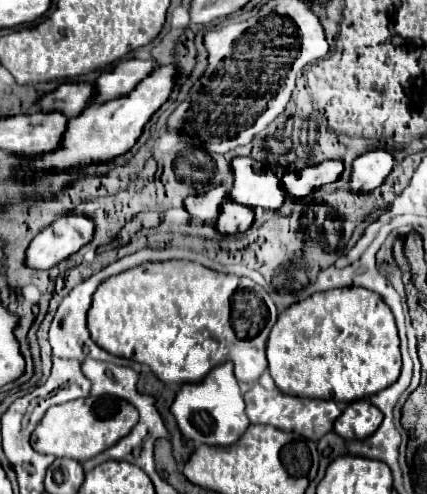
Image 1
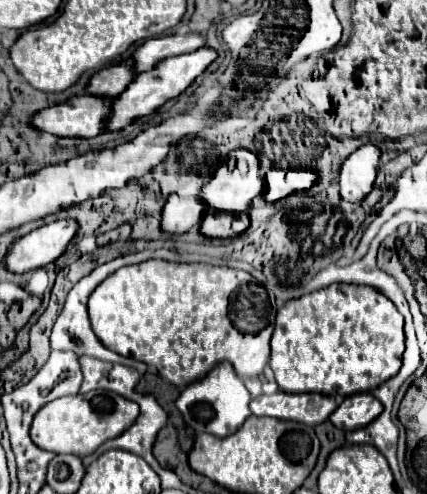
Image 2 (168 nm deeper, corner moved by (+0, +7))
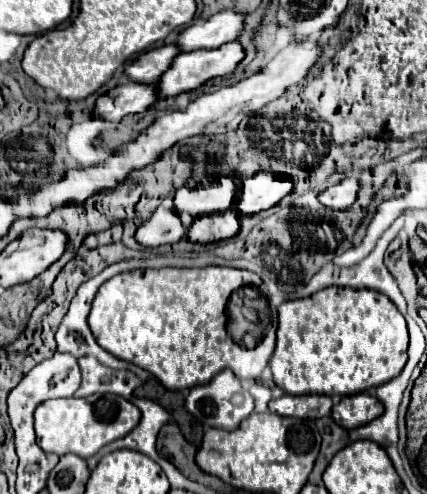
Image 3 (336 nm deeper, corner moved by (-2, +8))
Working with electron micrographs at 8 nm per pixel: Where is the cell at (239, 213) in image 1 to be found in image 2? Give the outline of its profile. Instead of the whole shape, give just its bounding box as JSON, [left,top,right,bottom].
[201,209,249,237]

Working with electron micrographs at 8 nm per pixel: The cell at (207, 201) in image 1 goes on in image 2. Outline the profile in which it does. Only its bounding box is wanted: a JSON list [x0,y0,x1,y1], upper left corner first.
[161,195,203,235]

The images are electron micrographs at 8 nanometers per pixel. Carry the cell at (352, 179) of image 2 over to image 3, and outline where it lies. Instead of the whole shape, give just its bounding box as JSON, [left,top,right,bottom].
[319,178,359,210]

